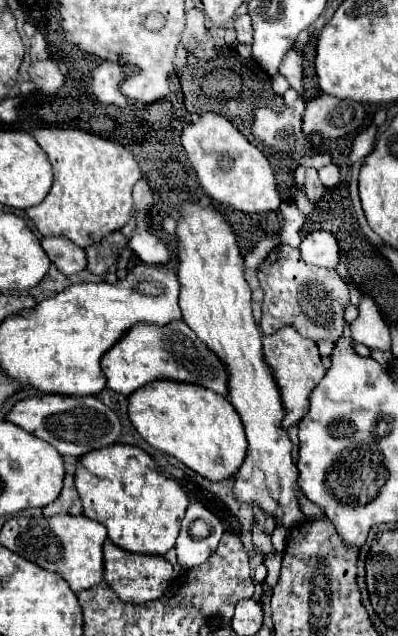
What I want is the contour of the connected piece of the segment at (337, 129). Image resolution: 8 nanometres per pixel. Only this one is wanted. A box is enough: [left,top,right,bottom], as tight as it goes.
[302,94,366,140]

